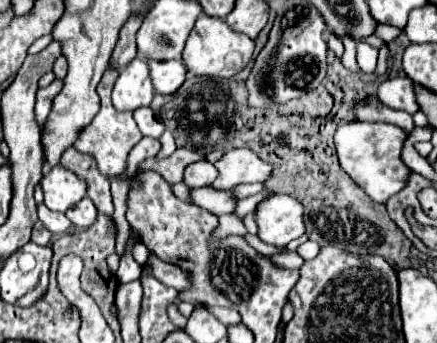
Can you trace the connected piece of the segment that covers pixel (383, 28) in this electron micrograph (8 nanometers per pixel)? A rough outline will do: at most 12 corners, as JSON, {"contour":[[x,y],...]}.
{"contour":[[376,22],[374,34],[392,42],[400,30],[390,24]]}

